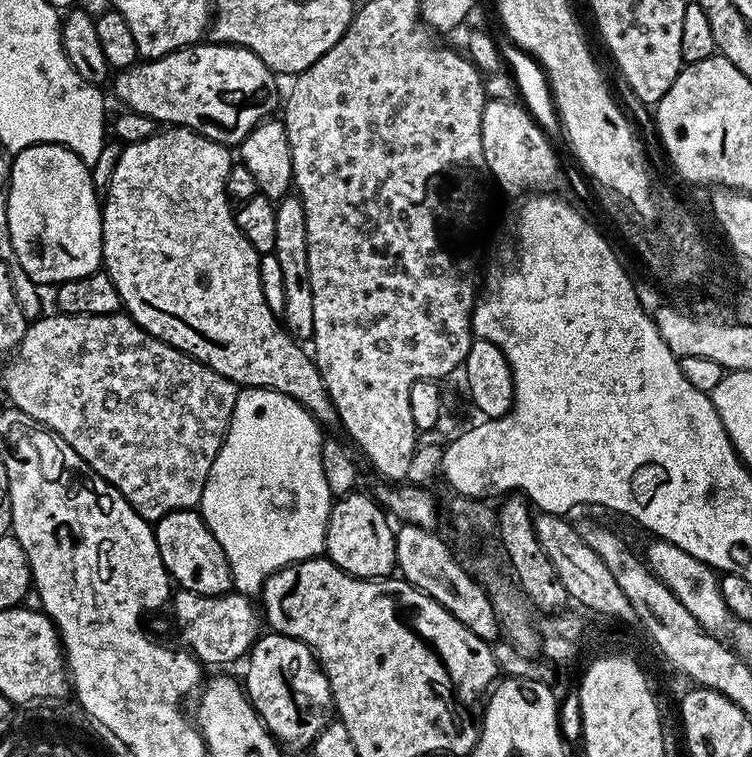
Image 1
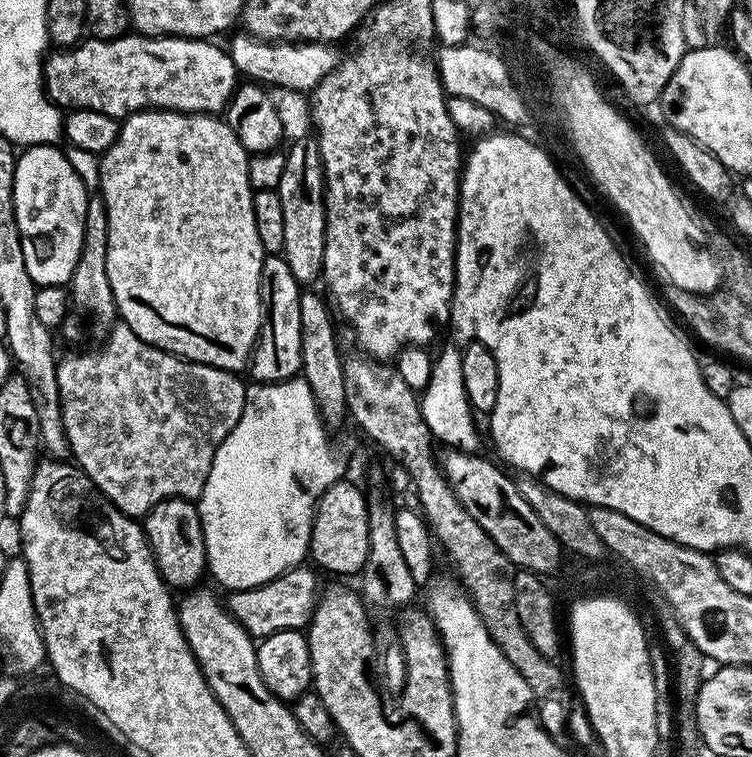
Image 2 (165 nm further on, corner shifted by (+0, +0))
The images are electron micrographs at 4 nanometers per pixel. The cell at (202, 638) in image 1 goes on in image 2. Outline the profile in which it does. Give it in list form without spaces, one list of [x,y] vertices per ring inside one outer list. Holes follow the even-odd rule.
[[[297,566],[283,572],[278,578],[253,588],[237,588],[226,596],[228,613],[241,624],[253,638],[263,638],[275,632],[295,632],[307,629],[312,611],[322,595],[322,587],[316,581],[317,573],[308,566]]]

